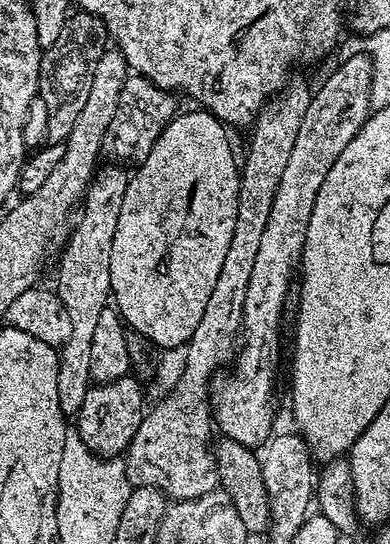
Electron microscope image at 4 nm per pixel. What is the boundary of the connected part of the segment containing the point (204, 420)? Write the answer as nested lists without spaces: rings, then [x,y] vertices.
[[[293,82],[285,83],[269,99],[251,125],[252,141],[248,144],[248,157],[245,160],[243,157],[240,168],[238,218],[234,218],[234,234],[226,249],[218,282],[206,302],[206,311],[188,339],[186,370],[165,395],[168,397],[145,411],[142,426],[138,426],[138,434],[134,434],[126,453],[129,481],[142,488],[157,488],[172,502],[202,498],[202,494],[217,491],[220,483],[212,457],[214,421],[212,405],[208,403],[208,384],[237,351],[238,337],[244,327],[242,314],[246,306],[246,290],[250,286],[258,246],[266,231],[266,221],[270,218],[270,206],[274,206],[274,194],[278,190],[278,181],[282,179],[282,169],[290,158],[290,150],[294,150],[298,126],[302,126],[306,106],[310,106],[312,101],[313,89]]]

